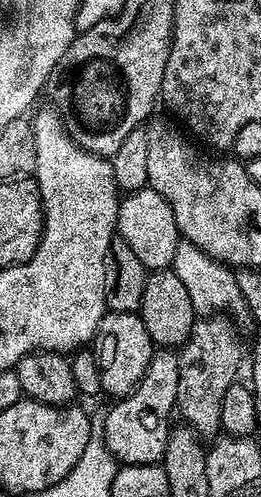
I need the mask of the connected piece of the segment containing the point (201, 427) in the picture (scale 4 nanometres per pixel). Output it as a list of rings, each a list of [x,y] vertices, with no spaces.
[[[205,315],[193,322],[191,335],[185,344],[180,346],[179,359],[179,391],[177,392],[176,412],[188,428],[197,432],[202,439],[213,439],[222,432],[221,416],[223,415],[223,391],[238,380],[237,368],[241,365],[241,341],[237,338],[234,322],[225,315]]]

